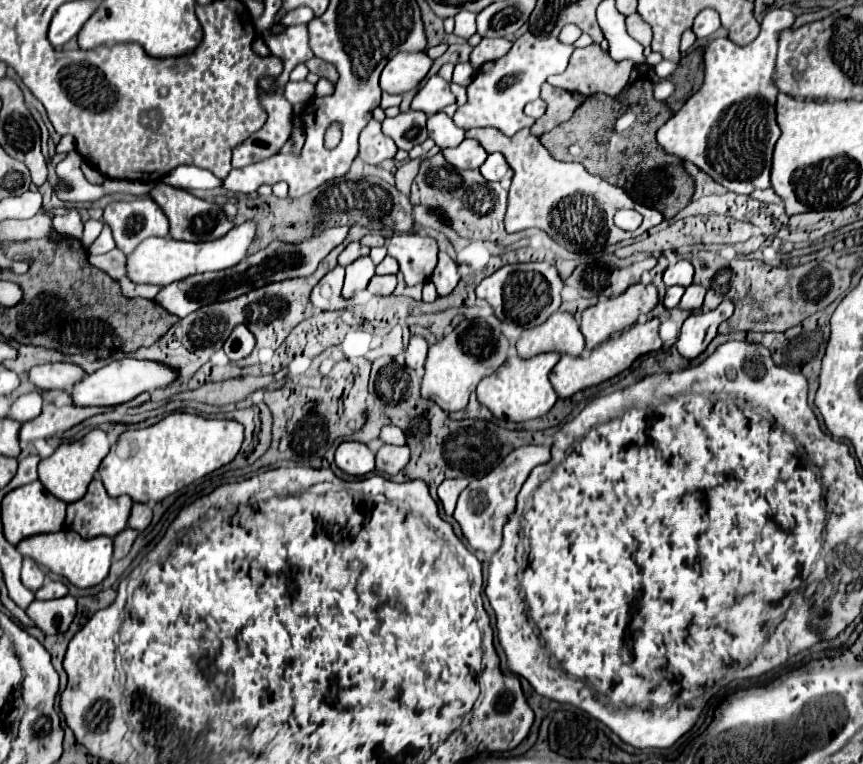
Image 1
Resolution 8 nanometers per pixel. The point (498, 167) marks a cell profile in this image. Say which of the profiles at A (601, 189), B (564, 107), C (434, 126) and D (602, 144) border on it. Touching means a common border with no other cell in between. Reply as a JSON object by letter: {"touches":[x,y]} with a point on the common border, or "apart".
{"A":{"touches":[505,161]},"B":"apart","C":"apart","D":"apart"}

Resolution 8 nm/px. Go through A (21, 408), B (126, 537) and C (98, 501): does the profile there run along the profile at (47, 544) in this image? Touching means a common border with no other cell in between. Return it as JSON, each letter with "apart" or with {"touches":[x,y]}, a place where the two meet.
{"A":"apart","B":{"touches":[112,549]},"C":{"touches":[88,537]}}

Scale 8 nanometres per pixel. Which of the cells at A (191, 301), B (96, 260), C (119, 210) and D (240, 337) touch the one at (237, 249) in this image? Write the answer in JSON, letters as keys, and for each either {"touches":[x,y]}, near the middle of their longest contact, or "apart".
{"A":{"touches":[204,273]},"B":{"touches":[125,265]},"C":{"touches":[144,239]},"D":"apart"}

